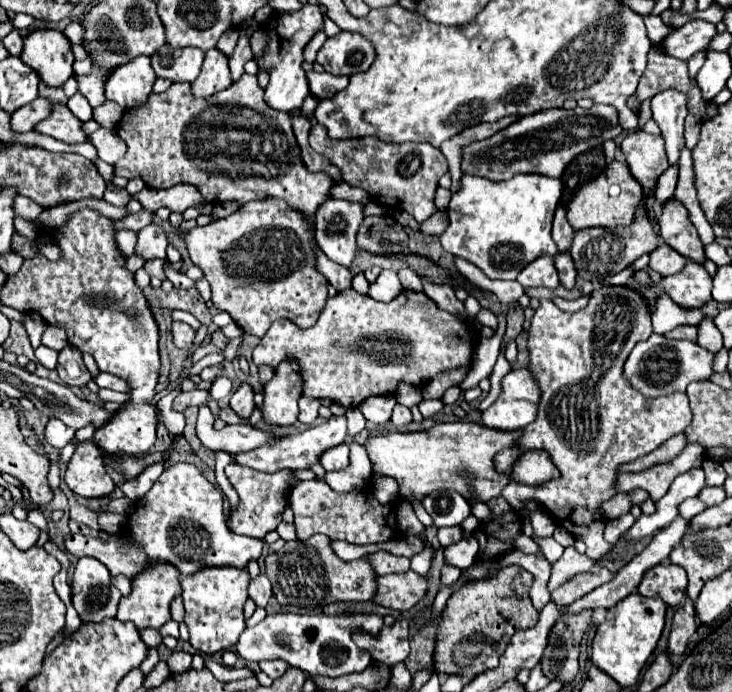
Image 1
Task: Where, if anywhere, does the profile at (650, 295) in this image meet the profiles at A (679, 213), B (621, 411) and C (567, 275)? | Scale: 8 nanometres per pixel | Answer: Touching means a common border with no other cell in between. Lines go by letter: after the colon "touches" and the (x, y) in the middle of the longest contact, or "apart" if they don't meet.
A: touches (695, 261)
B: touches (641, 296)
C: apart

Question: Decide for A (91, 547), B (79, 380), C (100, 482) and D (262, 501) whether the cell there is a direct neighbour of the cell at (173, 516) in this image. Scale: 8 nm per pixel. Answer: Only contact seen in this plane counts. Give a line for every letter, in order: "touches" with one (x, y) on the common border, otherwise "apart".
A: touches (142, 550)
B: apart
C: apart
D: touches (239, 534)

